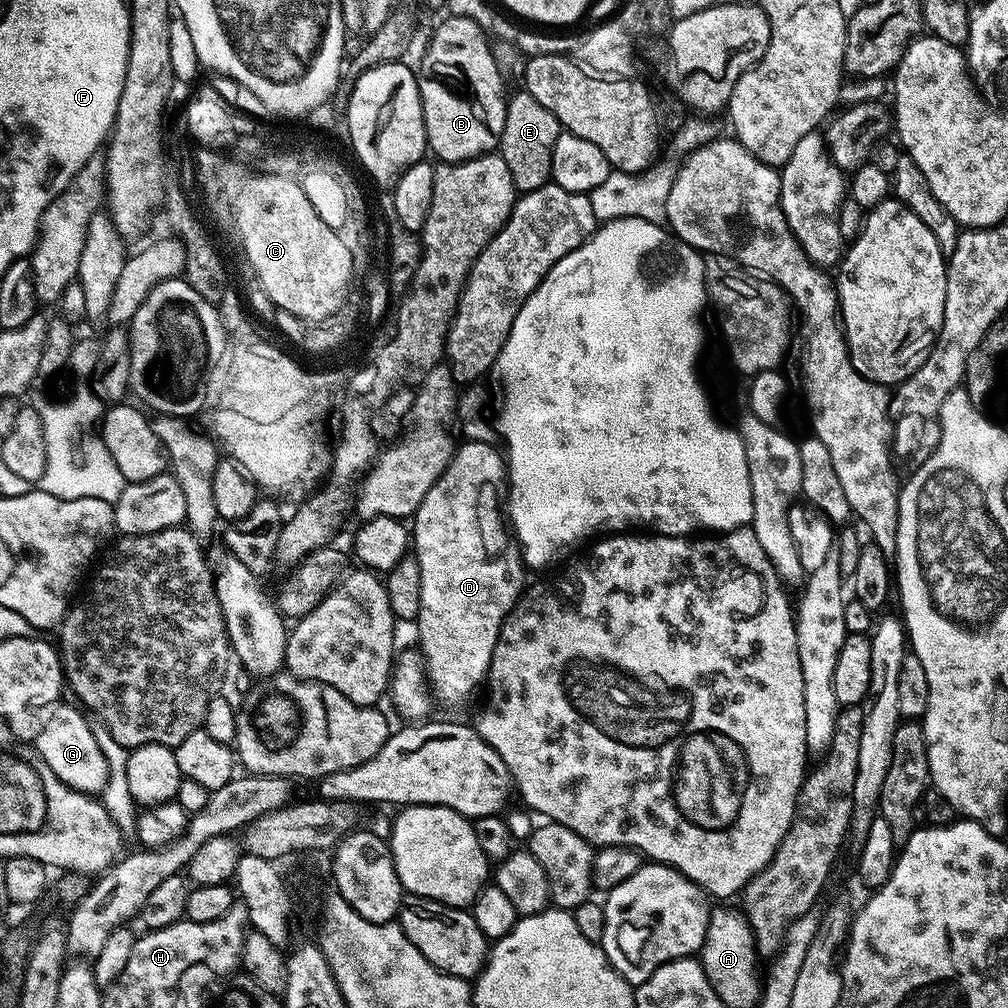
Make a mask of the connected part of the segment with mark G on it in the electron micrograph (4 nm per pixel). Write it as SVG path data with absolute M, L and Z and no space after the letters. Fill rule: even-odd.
M57 707L51 713L53 716L49 715L45 719L42 730L34 741L37 754L44 759L45 766L49 768L47 771L57 776L67 788L89 794L103 793L108 777L108 767L106 758L102 758L102 750L98 750L98 742L94 742L89 717L79 707L76 707L77 709L59 708Z

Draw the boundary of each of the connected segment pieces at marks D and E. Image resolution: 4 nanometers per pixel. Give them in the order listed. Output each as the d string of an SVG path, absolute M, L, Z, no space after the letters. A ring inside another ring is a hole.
M486 442L462 444L453 451L452 460L438 482L434 482L426 498L422 498L411 521L413 524L410 524L414 557L421 568L421 610L414 621L420 635L418 648L439 699L441 696L452 704L466 699L479 684L481 687L485 683L494 646L500 640L500 627L526 588L522 552L510 535L502 511L502 493L506 488L505 457L499 447Z
M519 90L507 97L506 122L502 126L498 155L510 169L510 178L514 178L517 193L533 192L546 186L552 179L552 159L554 158L554 142L558 142L561 134L558 118L538 98L534 98L526 90Z

